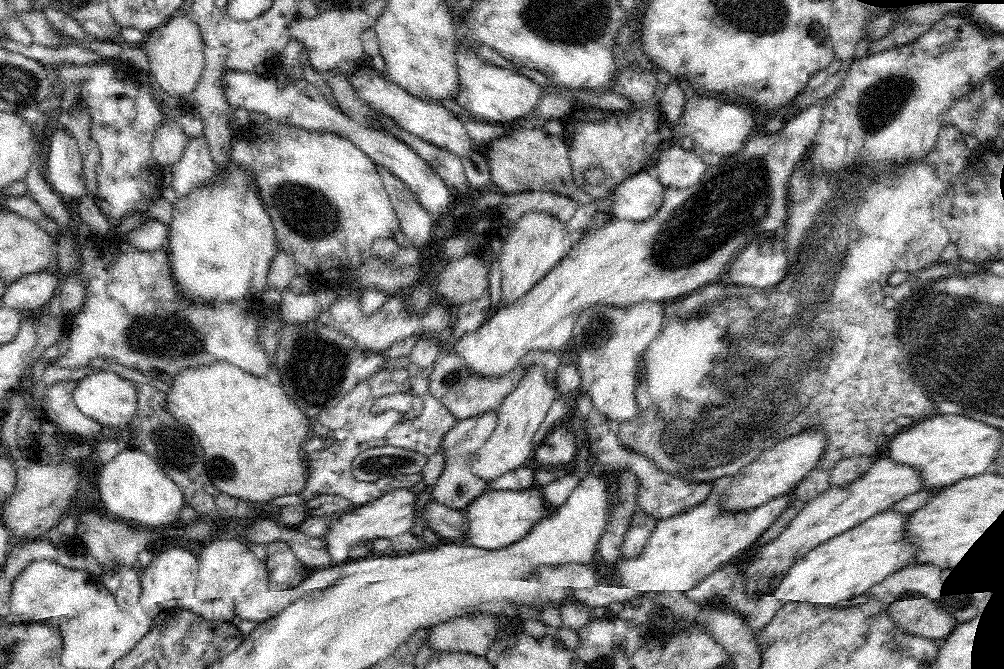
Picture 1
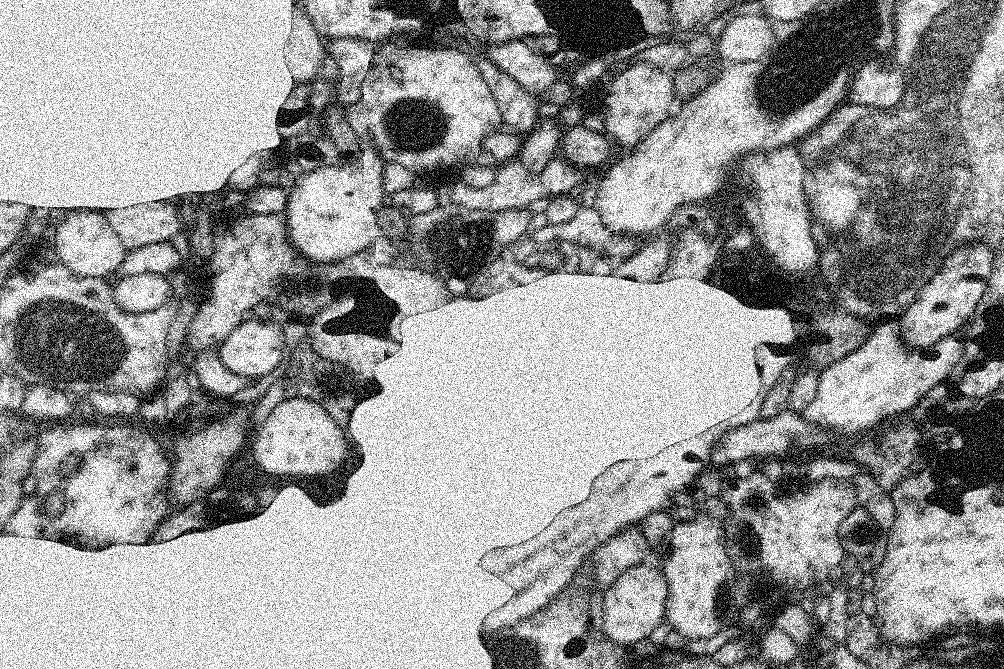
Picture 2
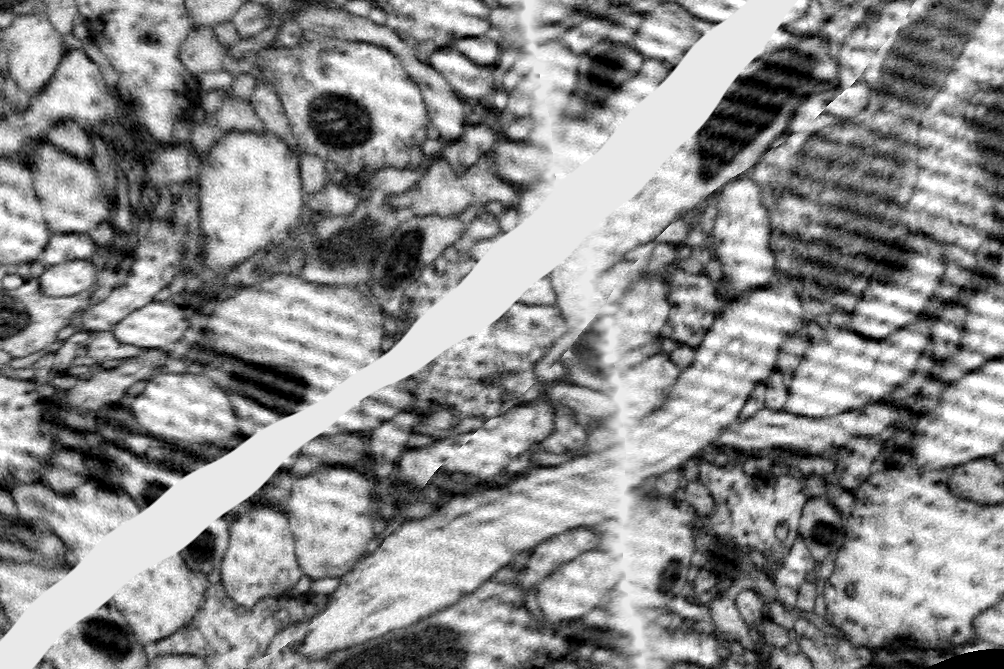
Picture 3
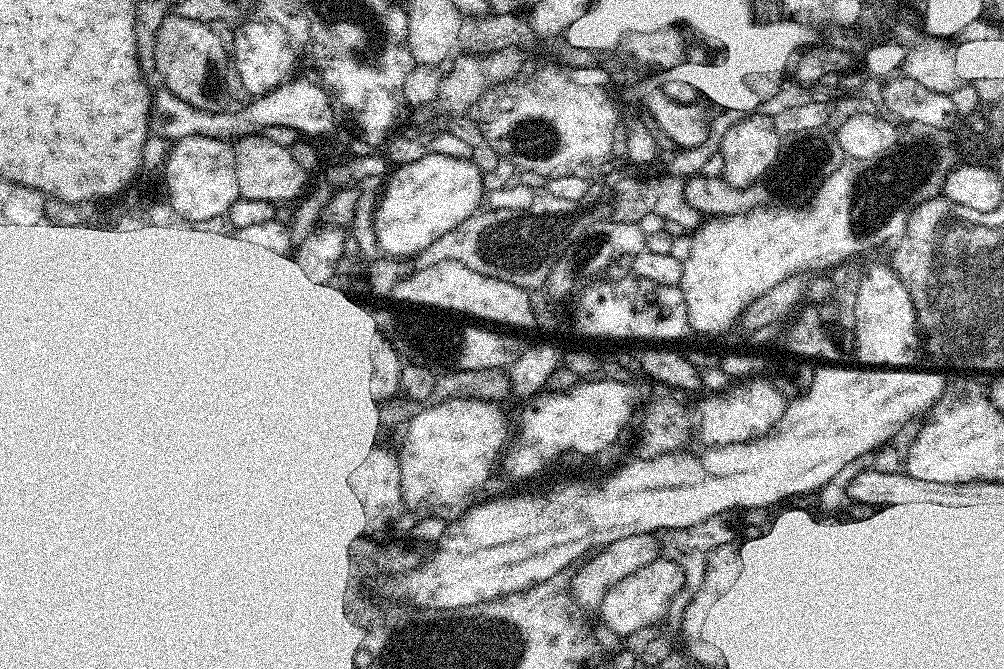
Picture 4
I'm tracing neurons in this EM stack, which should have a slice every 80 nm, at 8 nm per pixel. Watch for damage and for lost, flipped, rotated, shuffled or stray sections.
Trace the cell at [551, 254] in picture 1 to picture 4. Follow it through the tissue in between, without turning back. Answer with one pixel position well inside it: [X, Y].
[748, 146]

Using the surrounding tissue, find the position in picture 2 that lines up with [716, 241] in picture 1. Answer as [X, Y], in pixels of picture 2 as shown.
[833, 68]

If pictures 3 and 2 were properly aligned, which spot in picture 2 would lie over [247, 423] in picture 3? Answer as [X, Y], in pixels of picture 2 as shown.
[351, 445]

